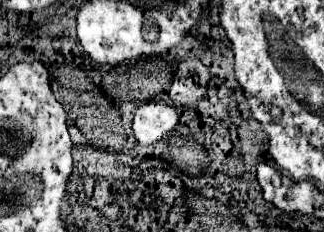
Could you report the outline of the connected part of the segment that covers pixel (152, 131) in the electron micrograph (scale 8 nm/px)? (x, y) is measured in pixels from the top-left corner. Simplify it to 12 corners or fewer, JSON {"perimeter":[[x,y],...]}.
{"perimeter":[[151,99],[133,113],[141,145],[157,145],[179,123],[163,99]]}

